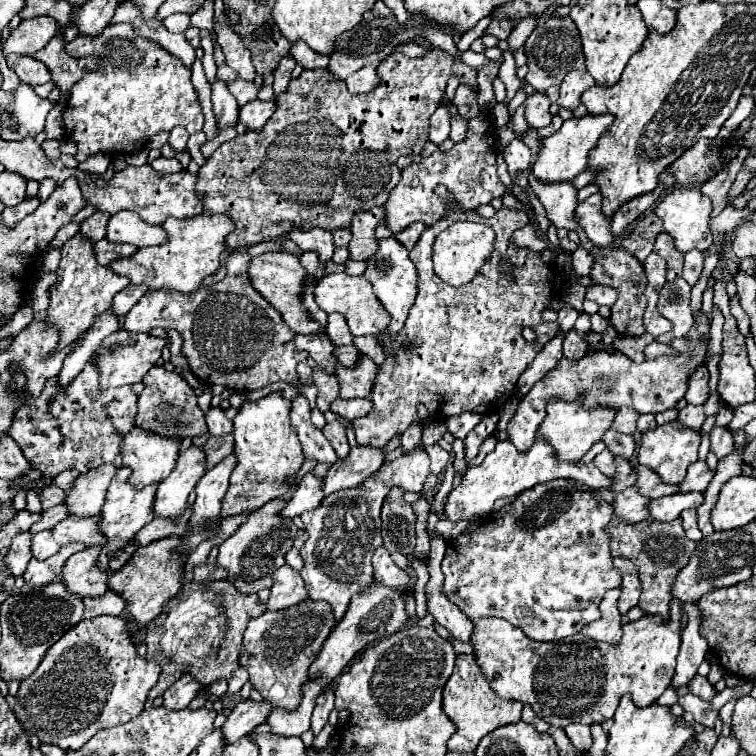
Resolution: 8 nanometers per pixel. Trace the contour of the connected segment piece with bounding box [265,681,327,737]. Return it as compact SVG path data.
M305 681L302 685L302 699L299 707L295 711L285 711L285 709L273 709L269 719L265 723L269 723L269 727L273 727L273 731L277 735L301 735L309 729L311 725L311 716L313 707L315 707L315 699L317 695L325 689L325 681Z

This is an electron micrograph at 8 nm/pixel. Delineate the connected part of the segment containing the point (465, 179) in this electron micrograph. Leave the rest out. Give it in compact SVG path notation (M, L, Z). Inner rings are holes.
M481 113L477 119L471 119L465 139L455 143L451 151L435 151L429 157L423 157L419 163L411 163L403 169L401 181L391 191L385 207L385 219L393 235L401 233L401 229L409 227L415 221L425 225L433 225L437 219L443 217L443 201L433 193L437 185L445 185L449 191L455 193L455 199L465 210L475 210L479 205L487 205L495 197L503 197L505 187L497 177L495 155L497 155L497 141L495 141L495 125L491 115Z

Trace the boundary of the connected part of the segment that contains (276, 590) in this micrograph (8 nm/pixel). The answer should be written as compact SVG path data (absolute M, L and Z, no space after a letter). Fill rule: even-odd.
M283 565L273 573L271 597L267 601L267 609L287 609L303 603L307 599L307 589L297 571L289 565Z

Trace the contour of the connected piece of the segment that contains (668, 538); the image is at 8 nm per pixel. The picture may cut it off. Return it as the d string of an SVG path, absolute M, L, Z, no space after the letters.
M613 519L605 533L609 535L609 547L613 557L627 557L635 563L639 569L639 579L643 585L643 595L639 599L639 609L647 615L661 615L665 621L669 621L669 601L673 599L673 583L677 579L677 573L689 563L695 543L687 539L681 519L673 519L669 523L645 519L641 523L625 523L621 519Z

